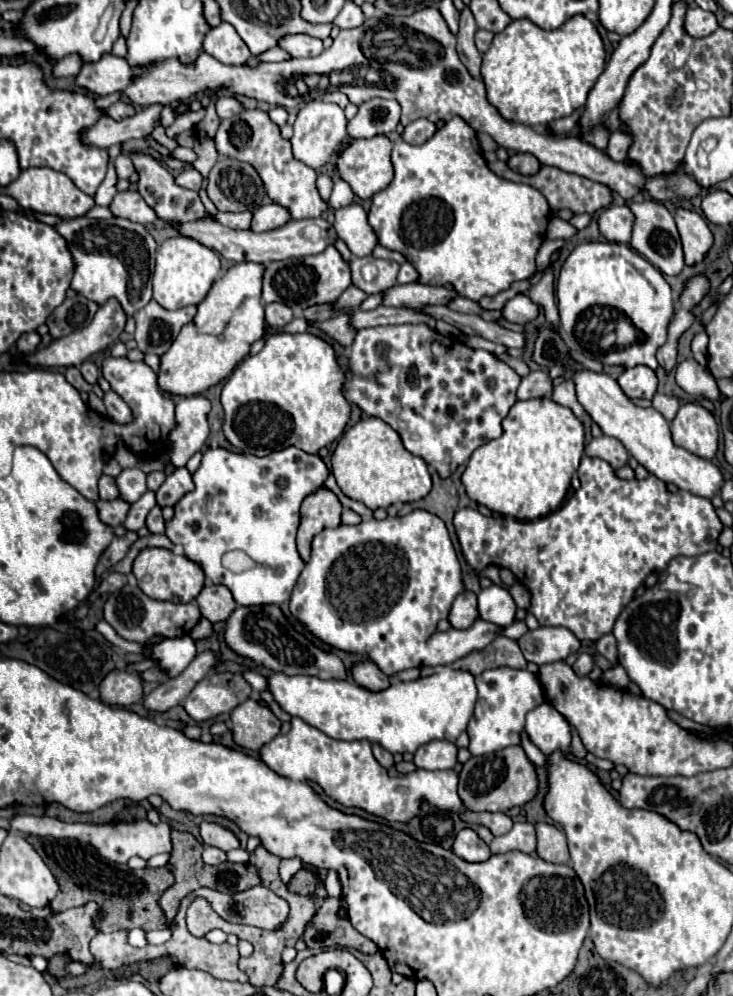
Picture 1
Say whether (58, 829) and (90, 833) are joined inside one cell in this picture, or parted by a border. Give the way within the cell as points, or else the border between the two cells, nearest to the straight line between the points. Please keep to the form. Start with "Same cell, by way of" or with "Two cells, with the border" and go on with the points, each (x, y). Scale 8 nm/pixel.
Same cell, by way of (73, 831)

